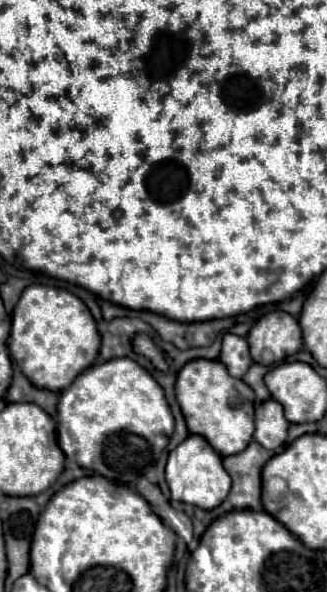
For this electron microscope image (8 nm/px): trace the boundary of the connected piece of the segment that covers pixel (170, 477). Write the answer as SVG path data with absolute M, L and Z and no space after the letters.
M187 436L175 450L169 452L169 460L165 466L165 480L169 486L171 499L177 502L185 502L203 510L211 510L219 506L229 488L231 488L231 476L227 476L227 470L221 464L221 454L217 454L203 436Z

